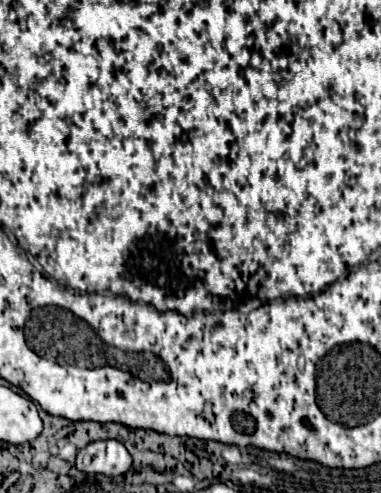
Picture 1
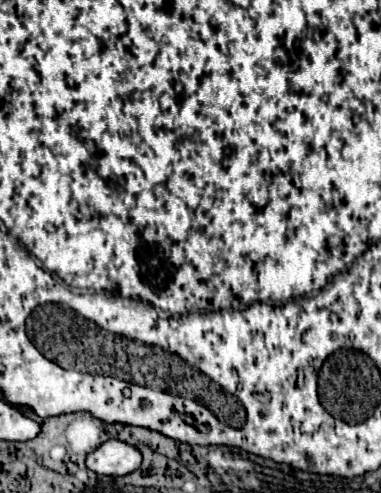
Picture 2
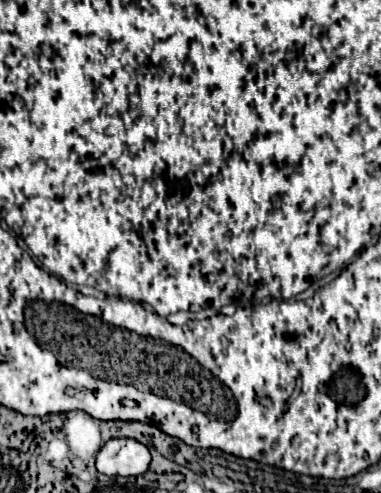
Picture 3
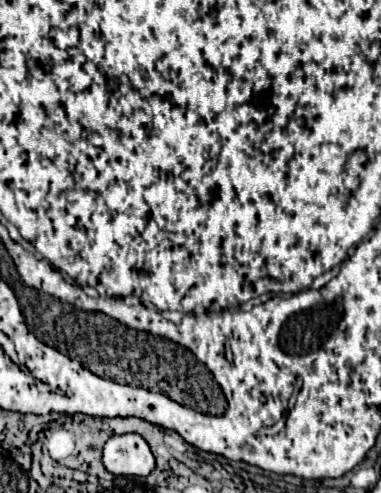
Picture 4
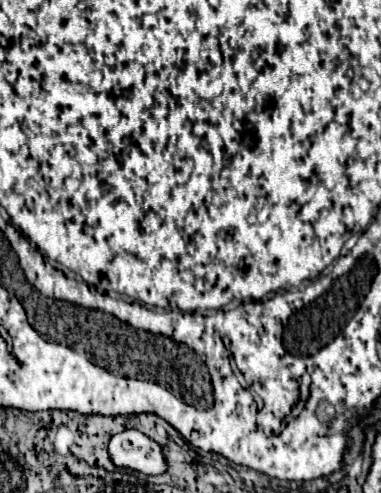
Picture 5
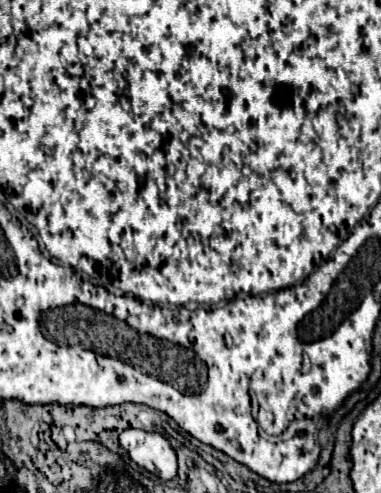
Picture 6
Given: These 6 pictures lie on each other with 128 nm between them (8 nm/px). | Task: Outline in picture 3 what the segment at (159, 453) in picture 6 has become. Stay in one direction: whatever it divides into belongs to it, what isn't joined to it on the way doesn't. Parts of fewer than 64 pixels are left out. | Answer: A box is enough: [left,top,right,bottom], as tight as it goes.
[96,438,150,476]

